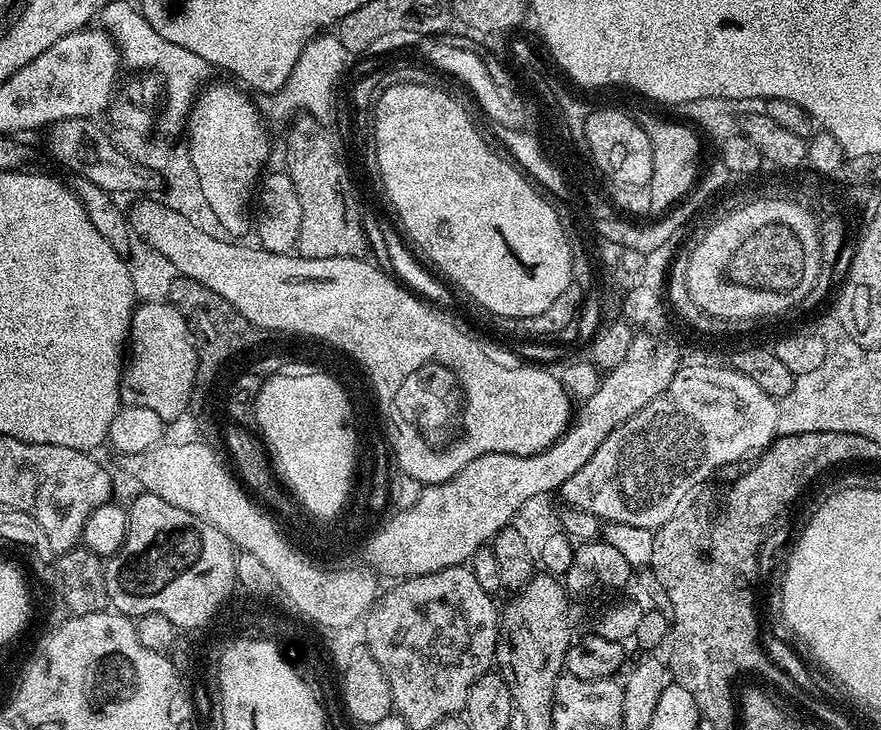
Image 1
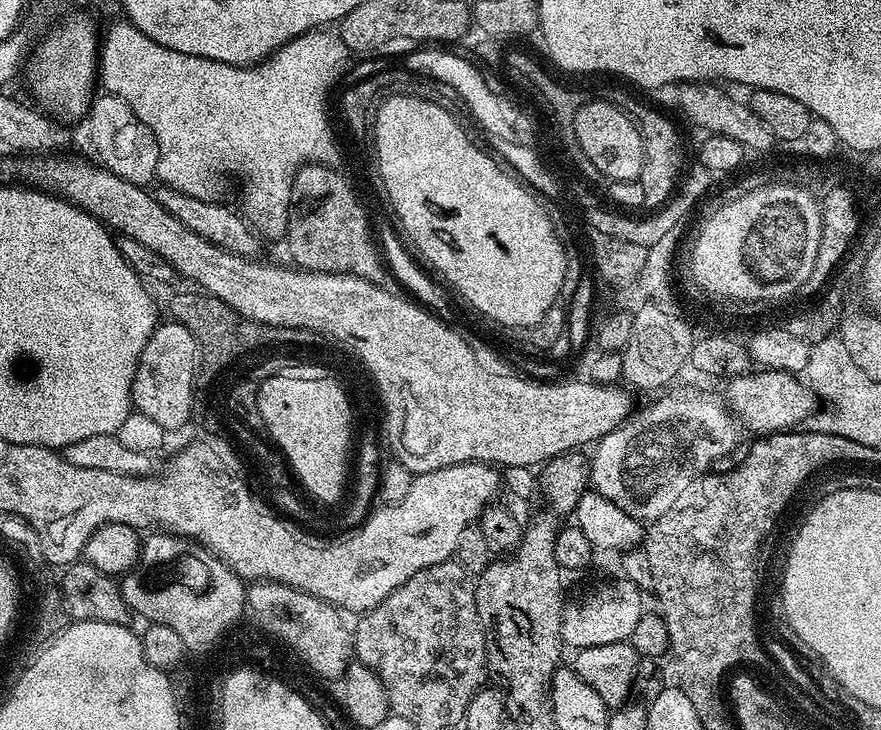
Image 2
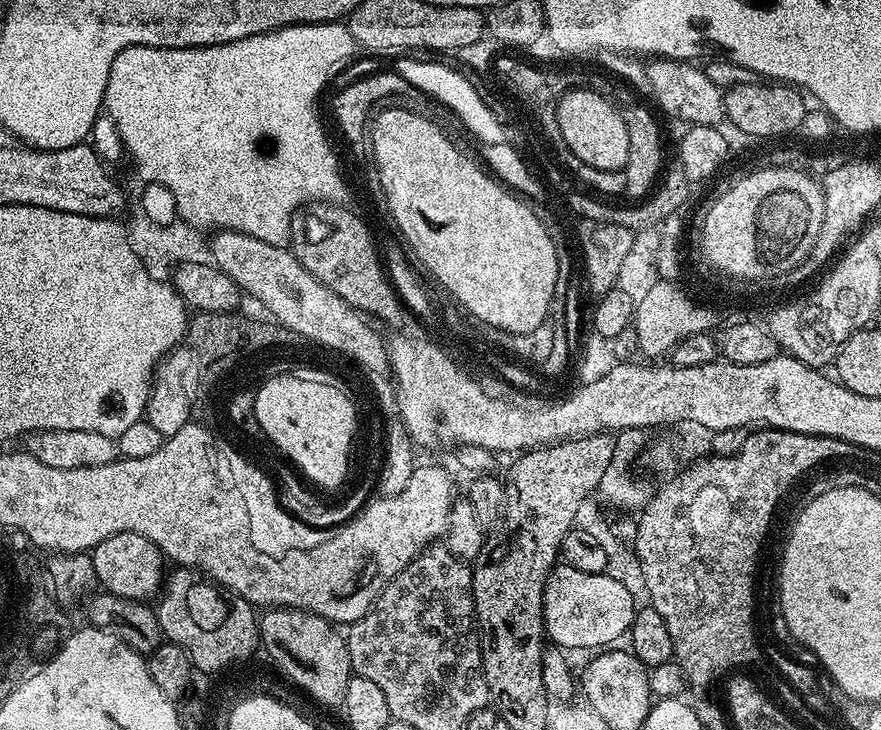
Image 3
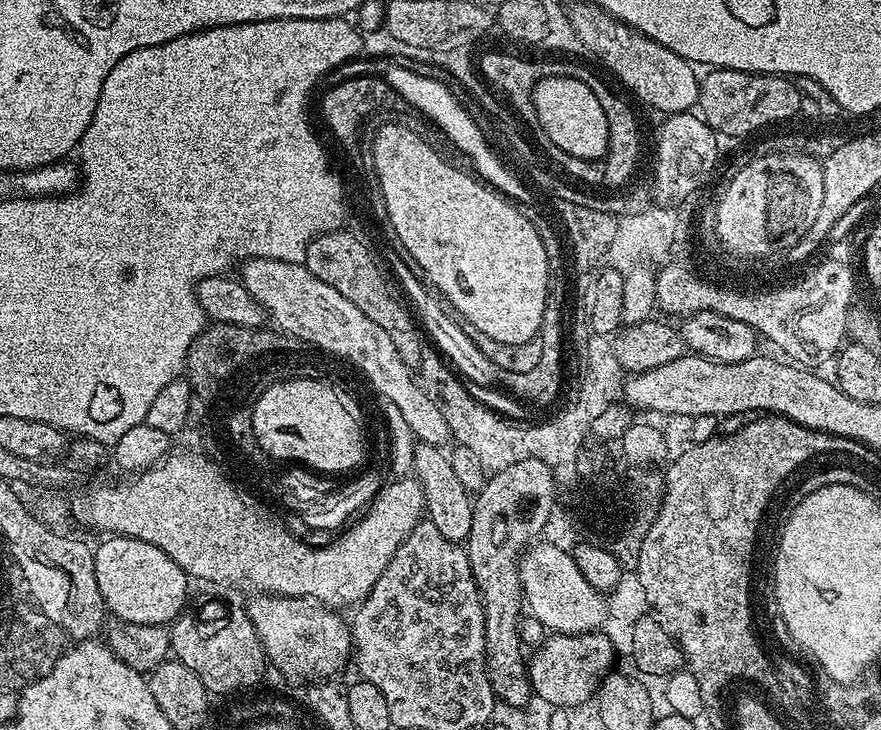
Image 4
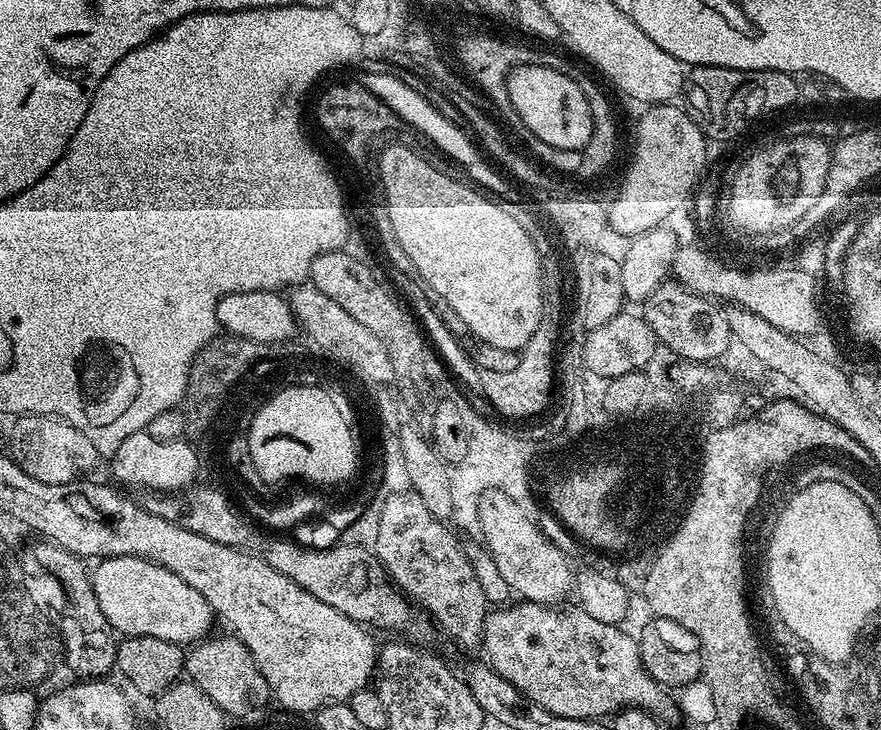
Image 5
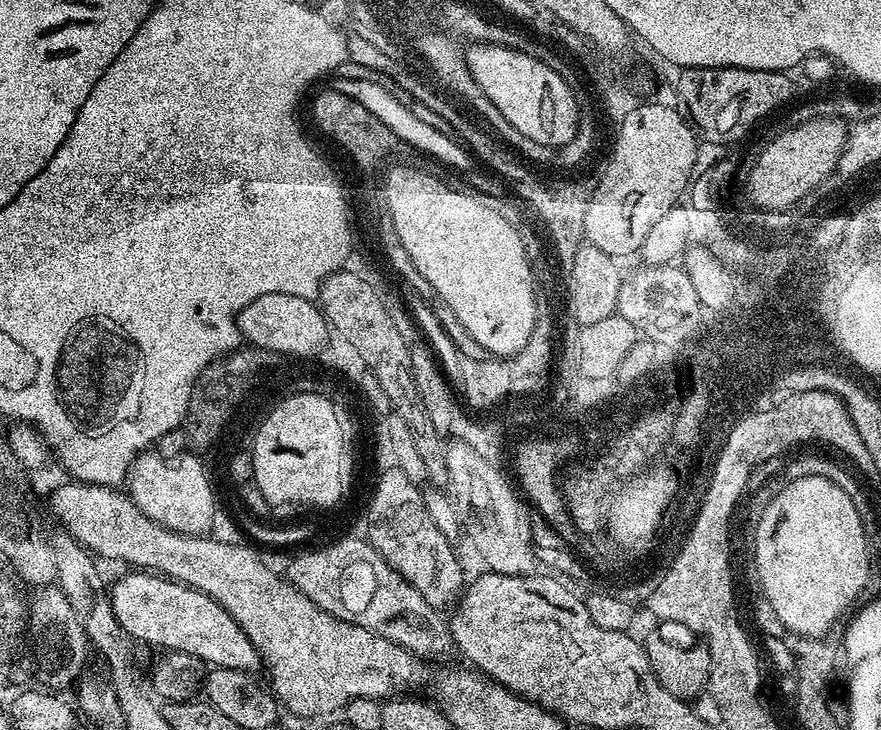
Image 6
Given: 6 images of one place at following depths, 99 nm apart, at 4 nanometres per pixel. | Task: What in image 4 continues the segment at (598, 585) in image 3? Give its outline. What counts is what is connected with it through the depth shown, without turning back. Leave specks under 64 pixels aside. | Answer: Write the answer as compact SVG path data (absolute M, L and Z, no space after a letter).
M536 542L520 557L520 581L524 590L524 602L527 611L532 611L532 616L540 624L545 624L552 634L561 636L577 636L579 632L594 632L603 629L604 622L609 619L609 609L606 607L605 597L596 588L582 578L582 570L574 562L571 552L560 550L545 542Z

